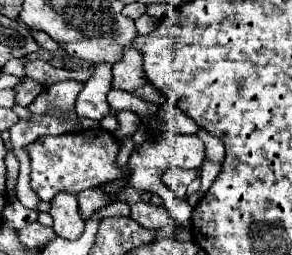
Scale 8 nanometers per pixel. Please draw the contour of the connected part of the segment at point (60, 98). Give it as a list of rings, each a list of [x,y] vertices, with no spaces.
[[[73,79],[59,81],[47,87],[27,109],[31,113],[51,113],[51,109],[57,107],[61,109],[61,113],[65,113],[67,109],[73,109],[73,103],[83,85],[85,85],[83,81],[73,81]]]

